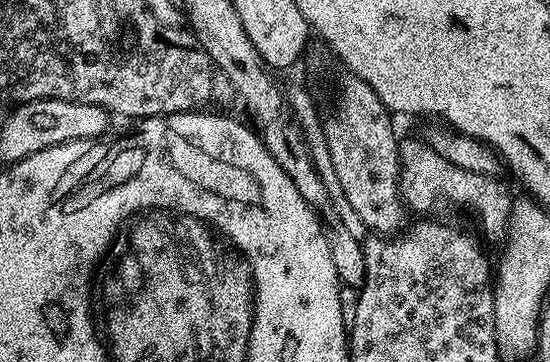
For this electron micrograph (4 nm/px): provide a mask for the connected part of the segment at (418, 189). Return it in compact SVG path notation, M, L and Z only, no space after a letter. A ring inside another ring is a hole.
M402 140L397 147L397 154L401 160L401 200L417 215L429 215L432 209L440 205L454 205L457 209L466 209L477 220L481 228L480 236L486 242L506 240L509 231L509 216L513 210L514 194L509 194L507 186L497 177L479 175L475 171L463 171L463 167L455 167L455 163L447 163L443 155L425 144L424 140Z

